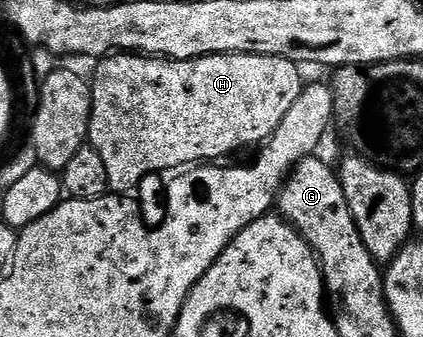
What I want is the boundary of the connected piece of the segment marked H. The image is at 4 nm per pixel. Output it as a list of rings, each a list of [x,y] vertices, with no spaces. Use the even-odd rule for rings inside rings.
[[[217,53],[211,57],[197,57],[195,61],[176,61],[167,64],[166,73],[170,76],[170,86],[167,89],[158,89],[150,93],[150,64],[151,58],[146,55],[110,55],[97,62],[98,70],[94,73],[94,81],[90,85],[90,131],[88,134],[89,148],[94,149],[104,159],[104,171],[108,171],[108,183],[115,194],[126,195],[134,189],[149,173],[162,173],[165,169],[178,171],[183,167],[194,167],[199,163],[214,163],[218,157],[226,157],[245,145],[258,145],[270,140],[274,132],[280,127],[284,115],[288,115],[288,107],[300,99],[300,91],[304,84],[302,73],[295,62],[287,57],[265,57],[255,53]]]

